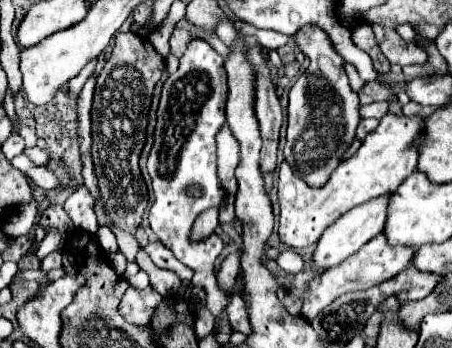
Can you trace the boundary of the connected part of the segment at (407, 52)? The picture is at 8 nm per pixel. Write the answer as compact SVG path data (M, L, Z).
M373 25L373 31L375 31L377 43L379 43L381 51L385 53L385 57L389 59L389 63L405 67L405 65L427 61L425 49L417 47L413 43L405 43L395 29L385 29L381 25Z

